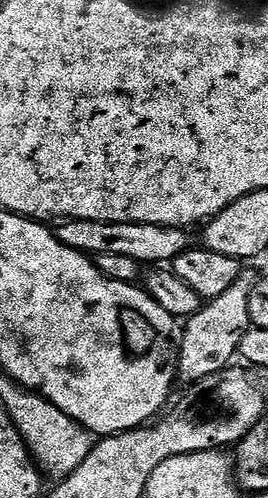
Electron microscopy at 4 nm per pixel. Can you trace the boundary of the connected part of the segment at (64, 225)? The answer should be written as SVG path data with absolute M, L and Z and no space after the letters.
M63 220L54 227L53 233L69 248L94 256L129 256L129 260L140 264L171 264L181 251L188 249L188 231L182 226L158 226L136 222L98 222L97 220Z

